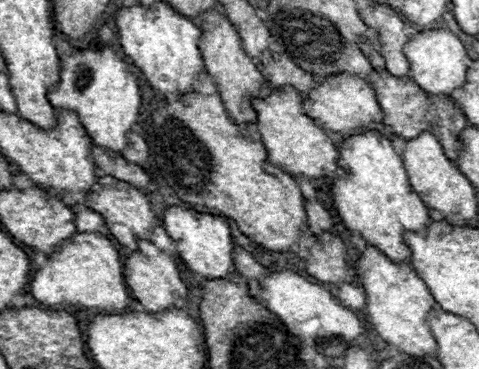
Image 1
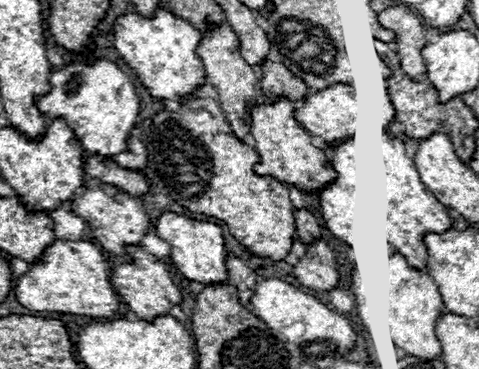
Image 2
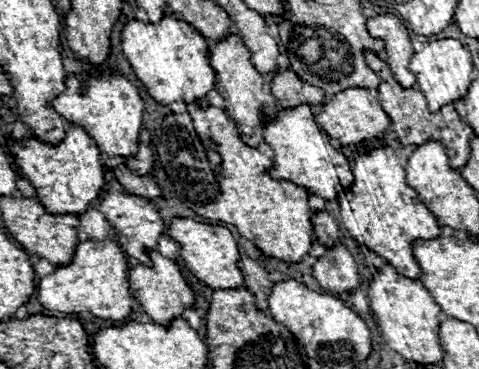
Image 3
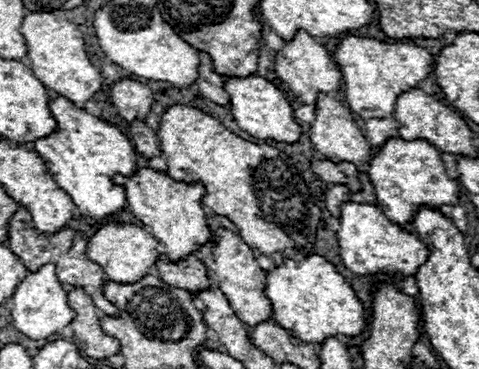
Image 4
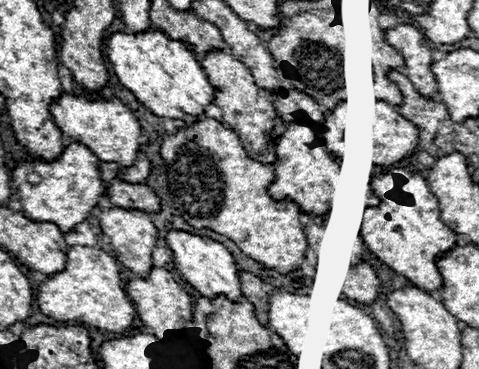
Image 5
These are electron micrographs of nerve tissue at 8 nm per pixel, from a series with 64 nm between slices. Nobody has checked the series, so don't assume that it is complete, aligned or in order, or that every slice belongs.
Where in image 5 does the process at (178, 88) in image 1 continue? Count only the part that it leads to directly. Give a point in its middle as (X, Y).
(165, 76)

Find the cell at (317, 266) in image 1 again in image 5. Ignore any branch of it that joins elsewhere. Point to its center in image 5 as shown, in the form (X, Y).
(359, 281)

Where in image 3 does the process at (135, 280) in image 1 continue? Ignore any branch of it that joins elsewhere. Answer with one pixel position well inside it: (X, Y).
(164, 295)

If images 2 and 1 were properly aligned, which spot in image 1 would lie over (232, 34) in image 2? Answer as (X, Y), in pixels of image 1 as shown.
(235, 33)

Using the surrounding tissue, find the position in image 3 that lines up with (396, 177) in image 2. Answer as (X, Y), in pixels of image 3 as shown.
(383, 180)

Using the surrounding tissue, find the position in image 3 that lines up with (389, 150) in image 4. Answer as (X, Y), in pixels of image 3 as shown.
(88, 210)

